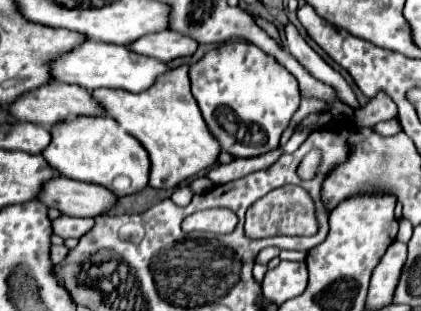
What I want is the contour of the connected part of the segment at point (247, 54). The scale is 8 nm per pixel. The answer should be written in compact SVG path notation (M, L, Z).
M229 41L205 53L197 63L189 67L189 73L193 97L197 99L211 133L221 141L223 151L231 153L233 157L257 157L279 147L279 137L289 127L295 111L299 109L301 95L297 79L271 55L263 53L249 41Z

